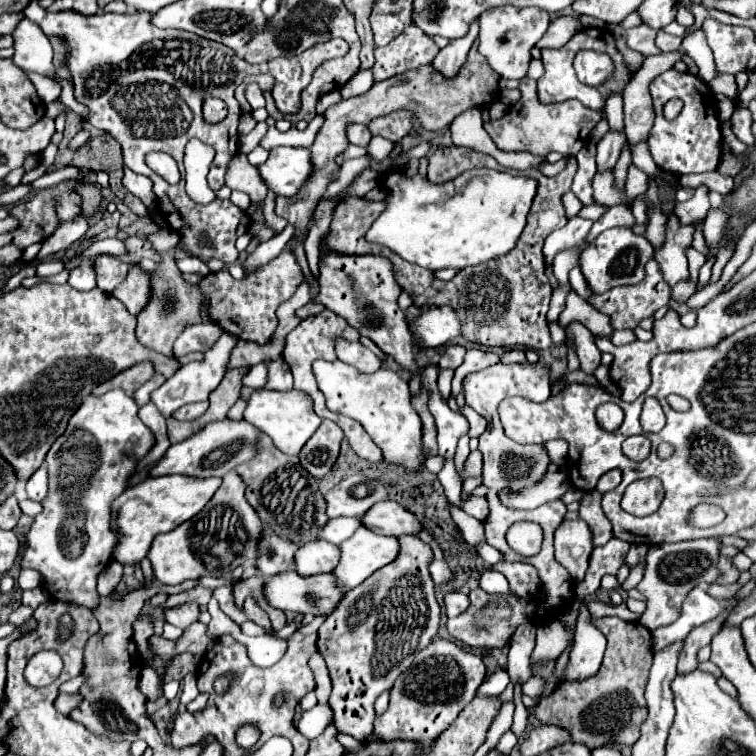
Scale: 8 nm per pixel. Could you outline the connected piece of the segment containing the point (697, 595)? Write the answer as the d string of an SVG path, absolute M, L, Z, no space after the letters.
M695 586L687 598L683 600L681 606L681 616L663 628L657 628L653 632L653 652L659 652L661 648L665 648L667 644L686 638L689 632L701 624L719 616L721 610L729 608L729 606L737 606L741 600L731 598L731 600L717 600L707 596L707 592L701 586Z

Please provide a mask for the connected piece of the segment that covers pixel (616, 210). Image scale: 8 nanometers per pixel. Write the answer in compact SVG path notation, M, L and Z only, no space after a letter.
M613 206L593 224L591 234L587 236L587 240L593 242L597 238L597 234L607 230L607 228L613 228L613 226L633 226L633 224L635 224L635 218L633 218L629 206Z

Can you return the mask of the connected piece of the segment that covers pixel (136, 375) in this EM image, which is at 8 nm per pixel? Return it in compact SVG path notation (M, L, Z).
M143 362L143 364L131 366L131 368L123 370L123 374L117 374L115 378L111 378L111 380L99 384L99 386L93 390L93 394L95 394L95 396L101 396L101 394L105 394L105 392L109 392L109 390L113 390L113 388L121 388L121 390L125 390L127 394L133 394L133 392L137 392L137 390L153 376L153 372L155 372L155 370L153 370L153 366L151 366L151 362Z

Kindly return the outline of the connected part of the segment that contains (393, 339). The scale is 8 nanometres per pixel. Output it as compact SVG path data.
M323 238L319 244L319 286L321 292L317 300L343 316L361 336L373 340L387 356L391 356L401 368L409 370L413 376L409 380L411 398L421 392L421 374L415 362L415 344L407 328L405 314L397 304L401 286L393 276L393 266L383 256L349 256L349 254L331 254L323 250Z

